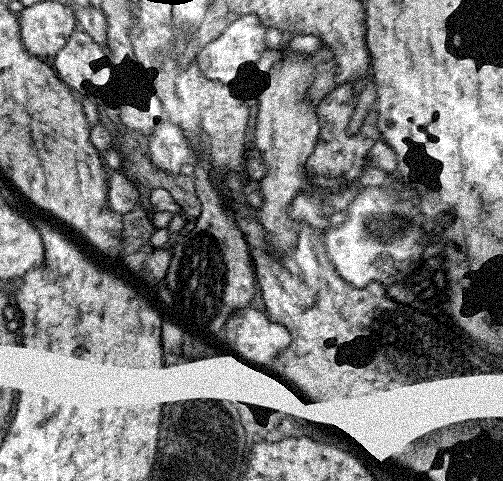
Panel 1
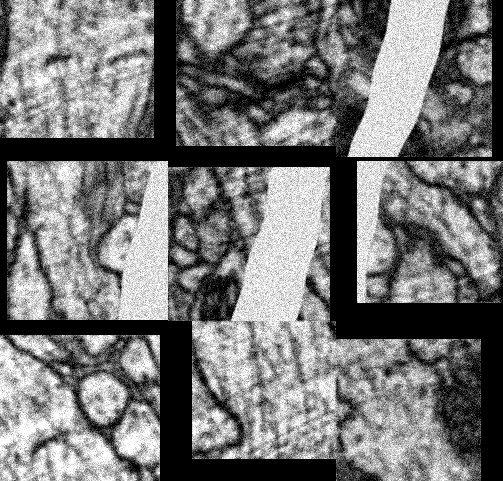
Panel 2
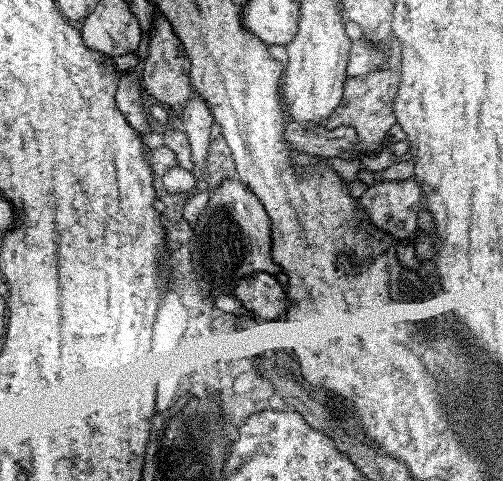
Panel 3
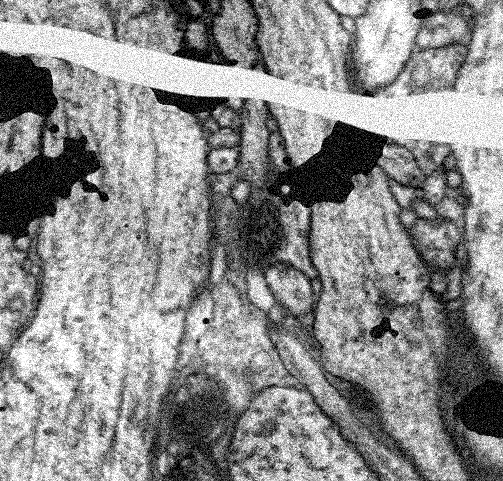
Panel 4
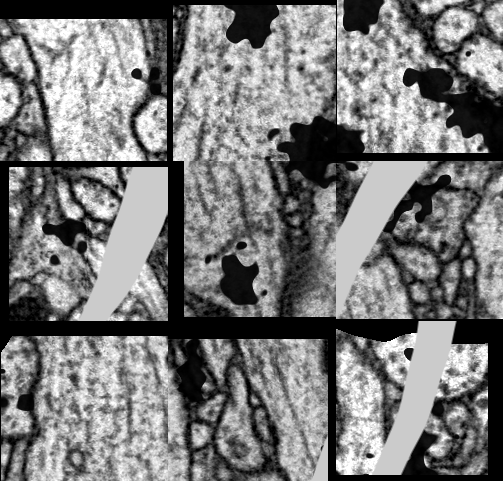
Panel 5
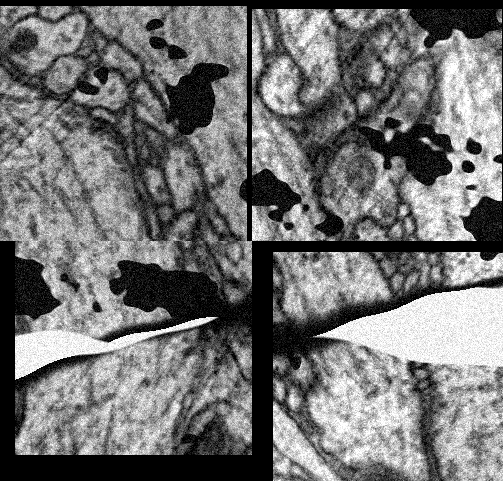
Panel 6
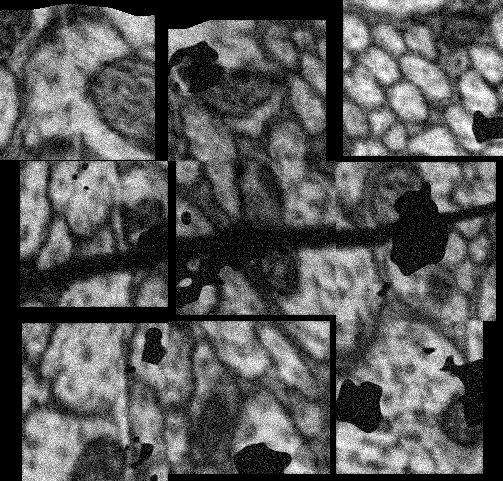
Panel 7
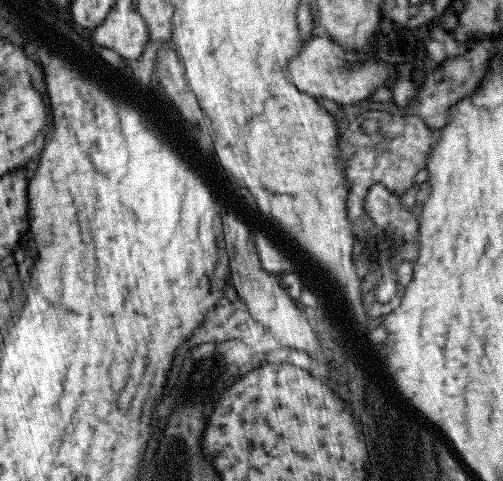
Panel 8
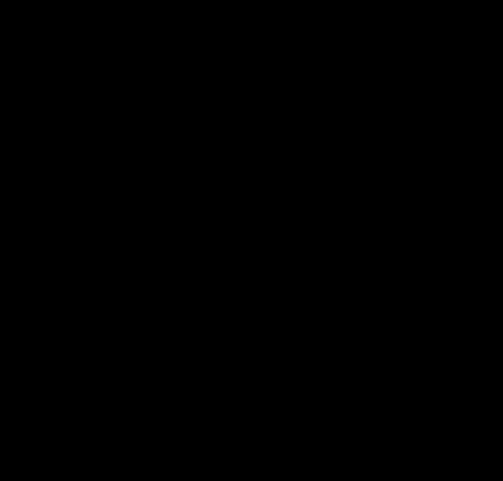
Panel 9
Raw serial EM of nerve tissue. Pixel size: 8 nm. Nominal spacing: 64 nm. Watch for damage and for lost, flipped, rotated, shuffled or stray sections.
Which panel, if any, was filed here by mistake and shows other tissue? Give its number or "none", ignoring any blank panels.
7

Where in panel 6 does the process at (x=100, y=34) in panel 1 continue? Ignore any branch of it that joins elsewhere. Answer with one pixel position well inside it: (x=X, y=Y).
(x=148, y=109)

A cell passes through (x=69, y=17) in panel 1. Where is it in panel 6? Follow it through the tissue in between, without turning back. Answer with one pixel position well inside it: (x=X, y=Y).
(x=62, y=79)

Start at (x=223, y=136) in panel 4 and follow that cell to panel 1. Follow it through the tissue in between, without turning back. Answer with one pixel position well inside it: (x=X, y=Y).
(x=123, y=195)

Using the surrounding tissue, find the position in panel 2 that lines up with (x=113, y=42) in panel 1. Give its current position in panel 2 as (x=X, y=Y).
(x=19, y=232)

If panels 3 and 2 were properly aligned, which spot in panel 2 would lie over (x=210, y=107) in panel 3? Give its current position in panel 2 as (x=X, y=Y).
(x=214, y=183)

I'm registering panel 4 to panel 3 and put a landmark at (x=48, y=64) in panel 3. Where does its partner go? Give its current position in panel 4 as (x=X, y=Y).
(x=117, y=5)

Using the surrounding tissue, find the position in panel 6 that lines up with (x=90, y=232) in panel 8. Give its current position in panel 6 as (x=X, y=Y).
(x=77, y=303)

